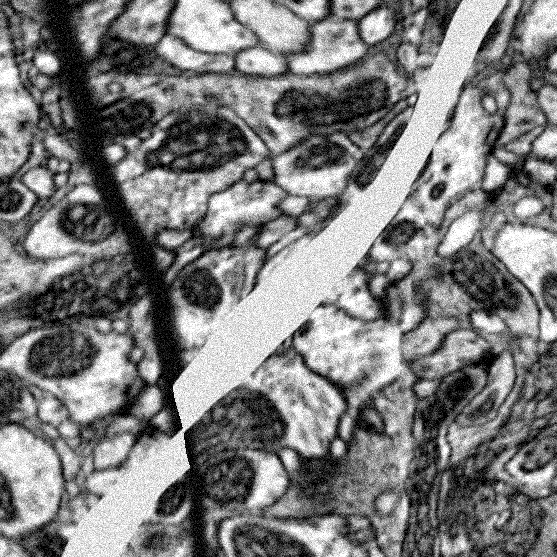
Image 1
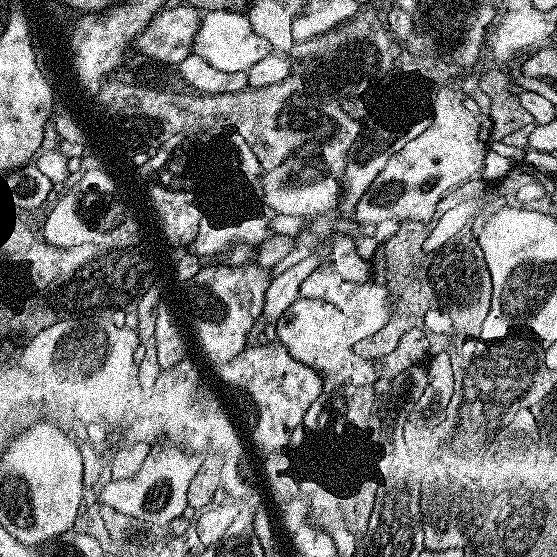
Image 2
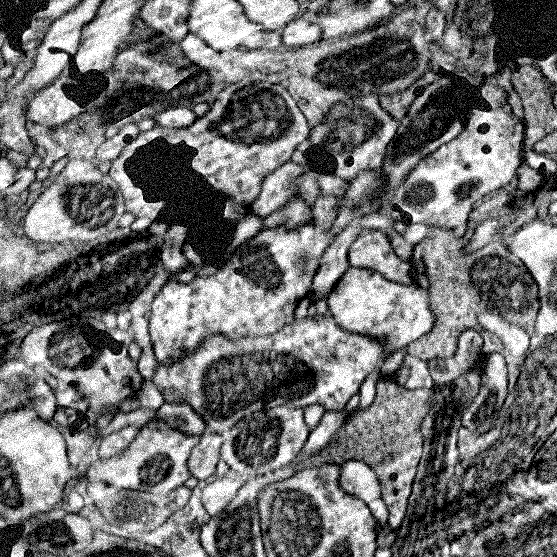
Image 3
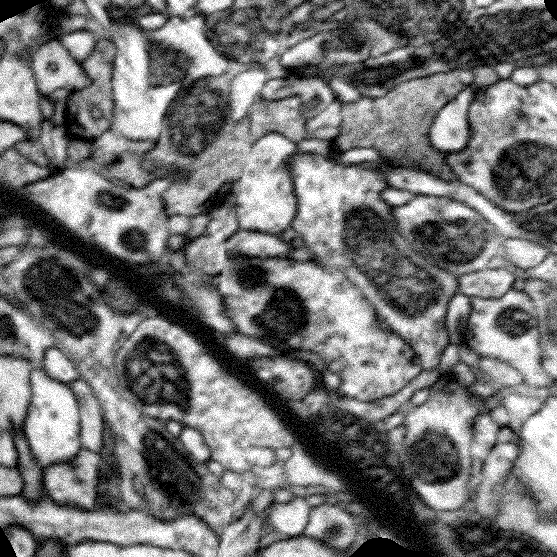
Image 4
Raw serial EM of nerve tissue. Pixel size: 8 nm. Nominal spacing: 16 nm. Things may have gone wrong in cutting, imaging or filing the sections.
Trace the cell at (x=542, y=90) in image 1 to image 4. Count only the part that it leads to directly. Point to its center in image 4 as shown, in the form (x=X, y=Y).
(x=3, y=136)

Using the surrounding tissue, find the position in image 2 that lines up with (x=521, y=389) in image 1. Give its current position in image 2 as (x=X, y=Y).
(x=462, y=391)

